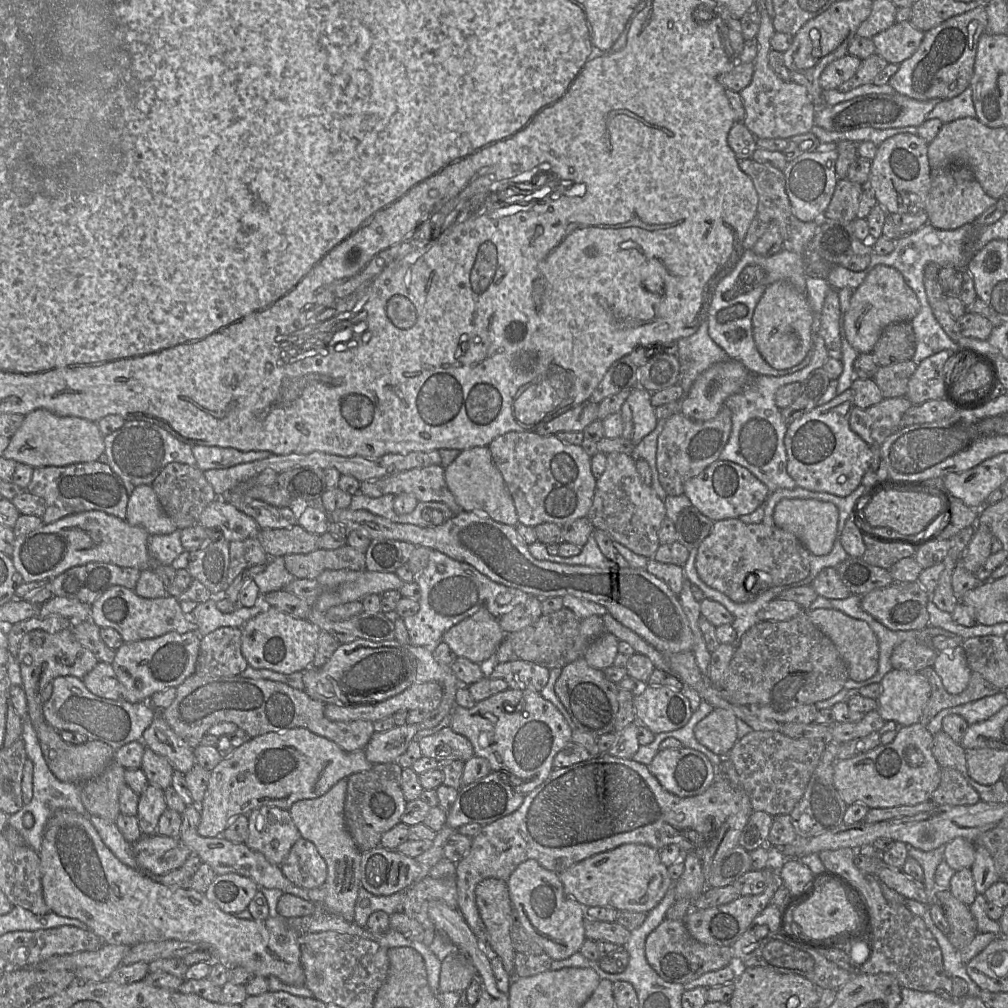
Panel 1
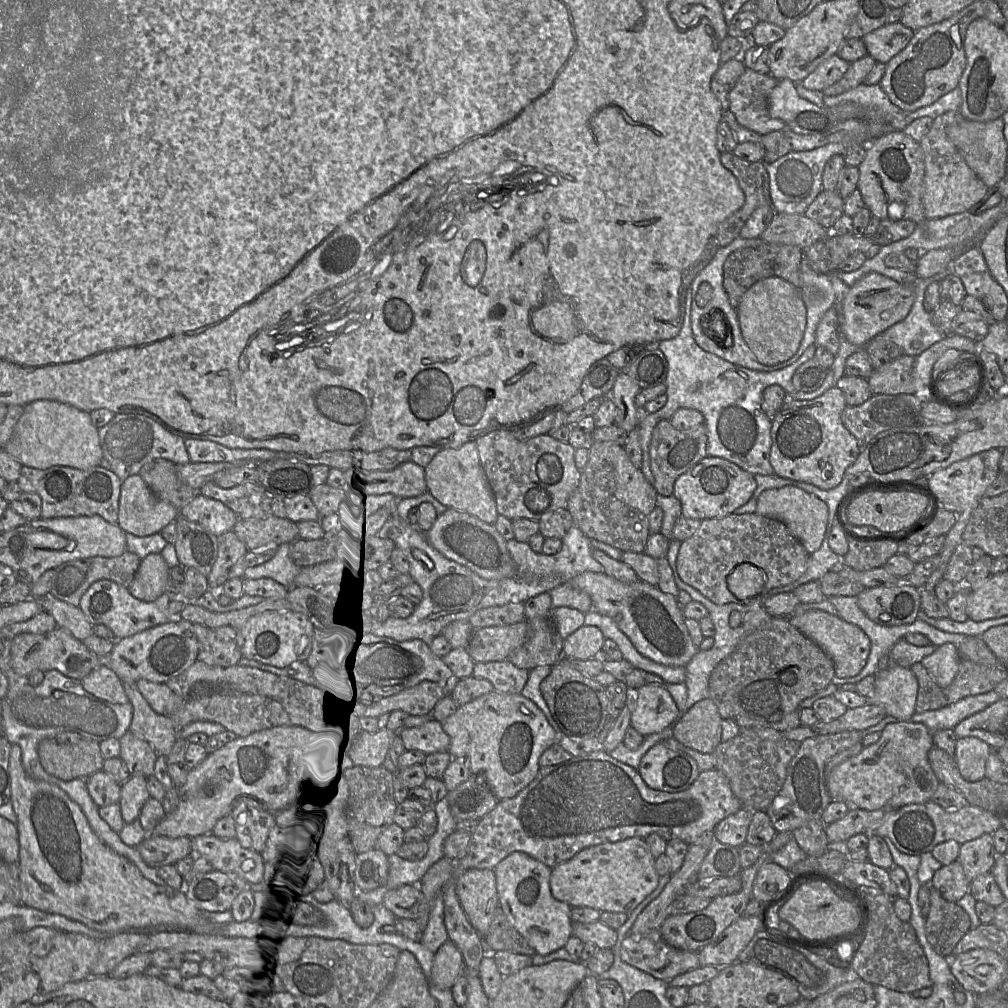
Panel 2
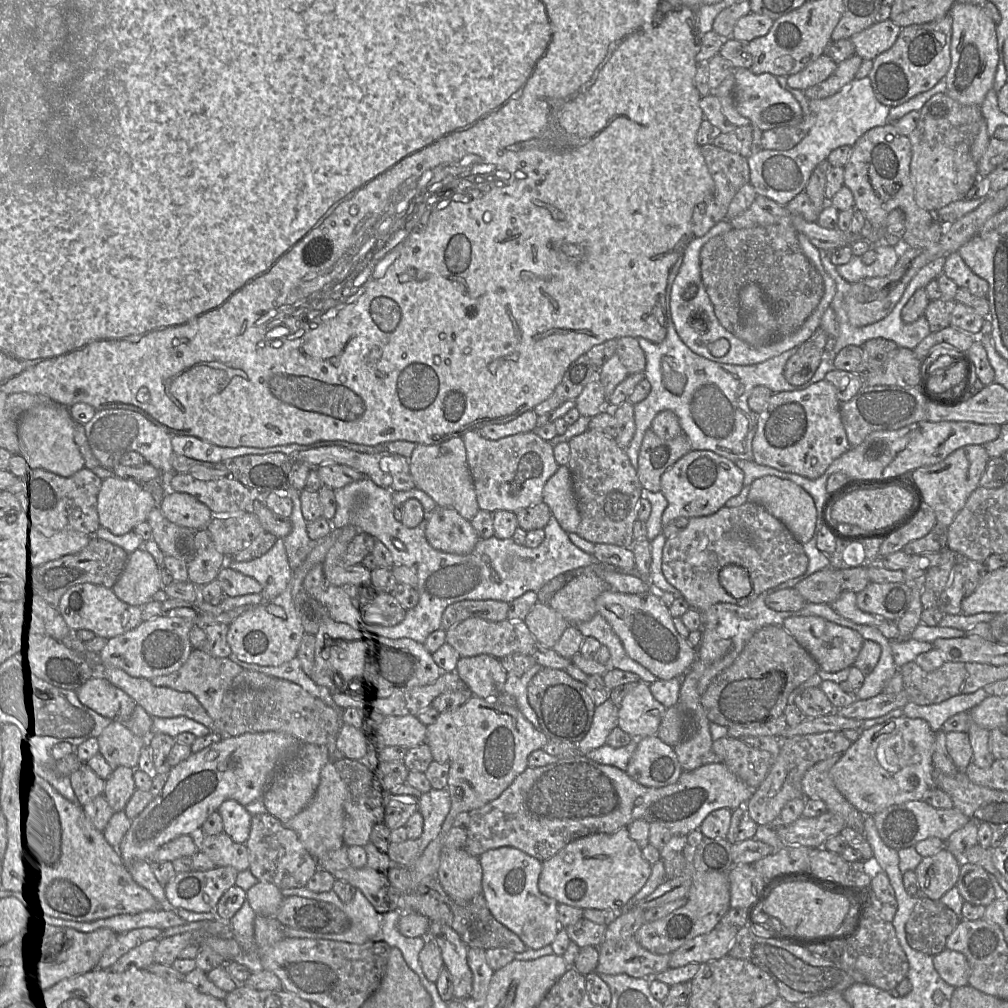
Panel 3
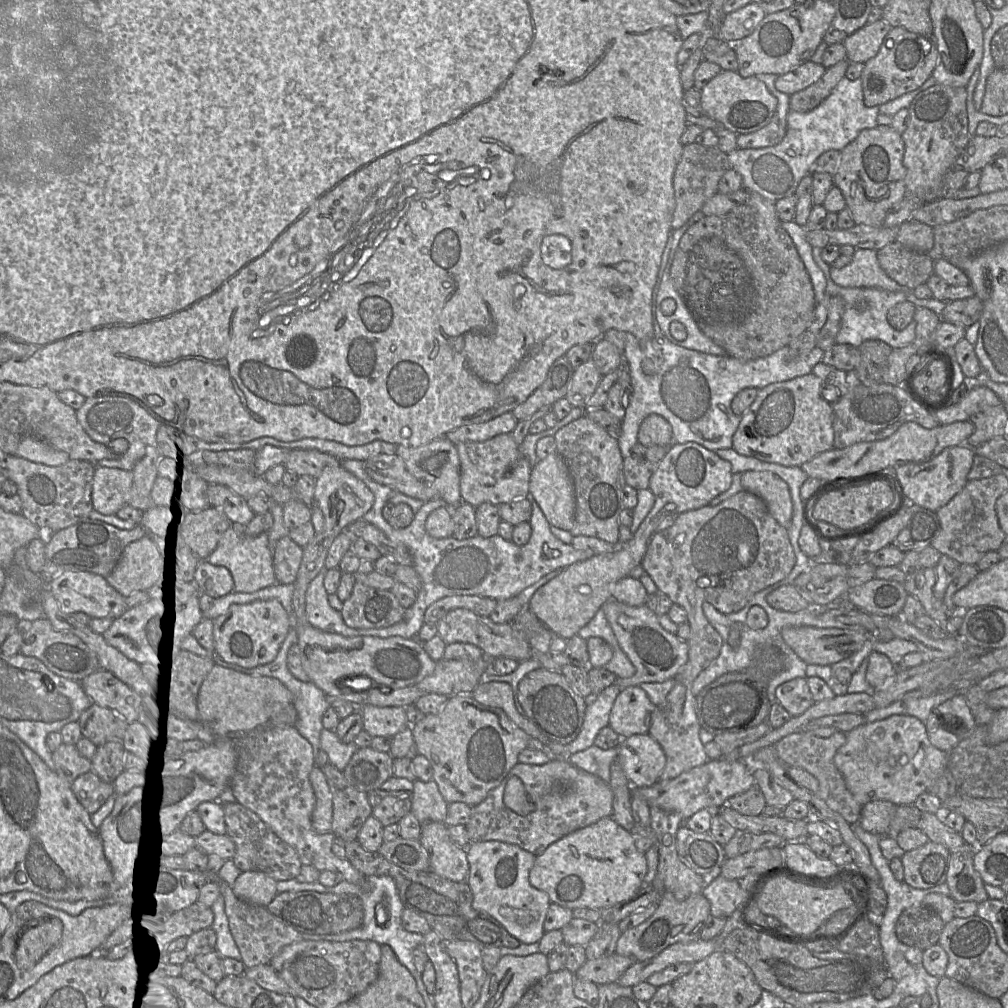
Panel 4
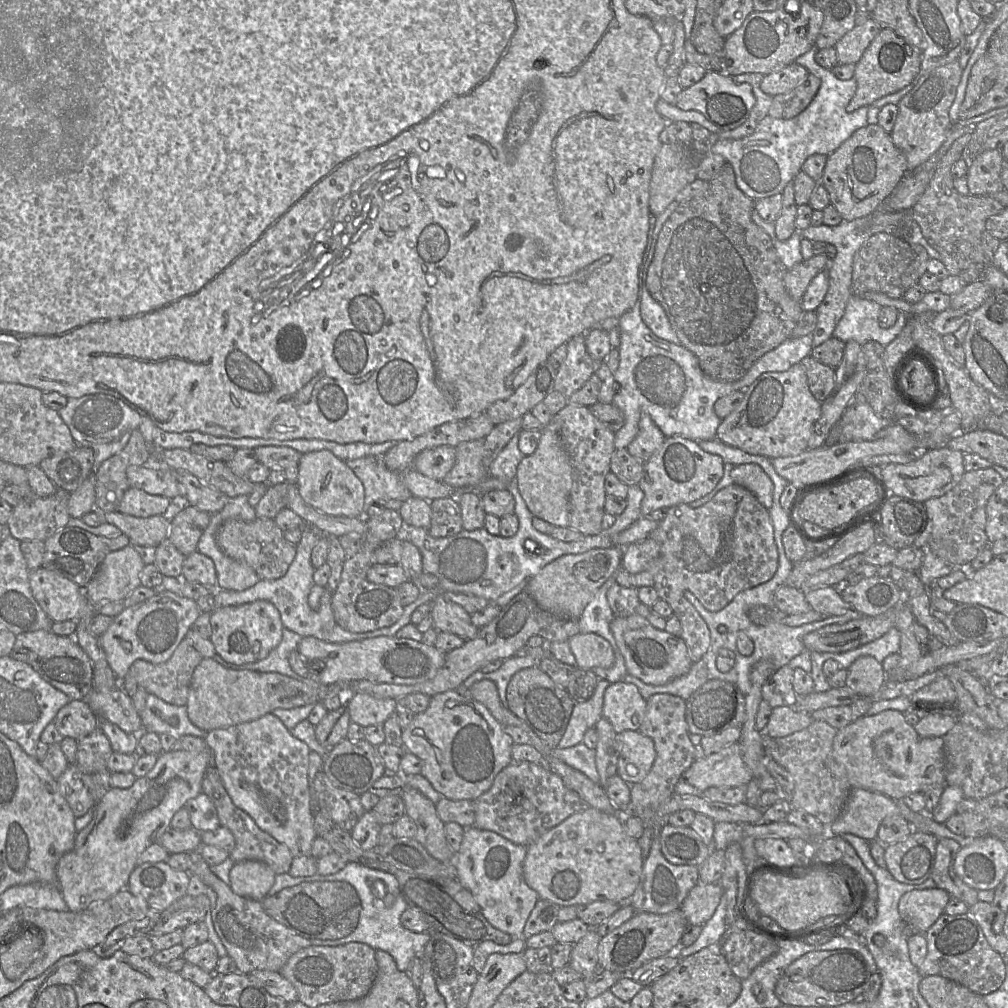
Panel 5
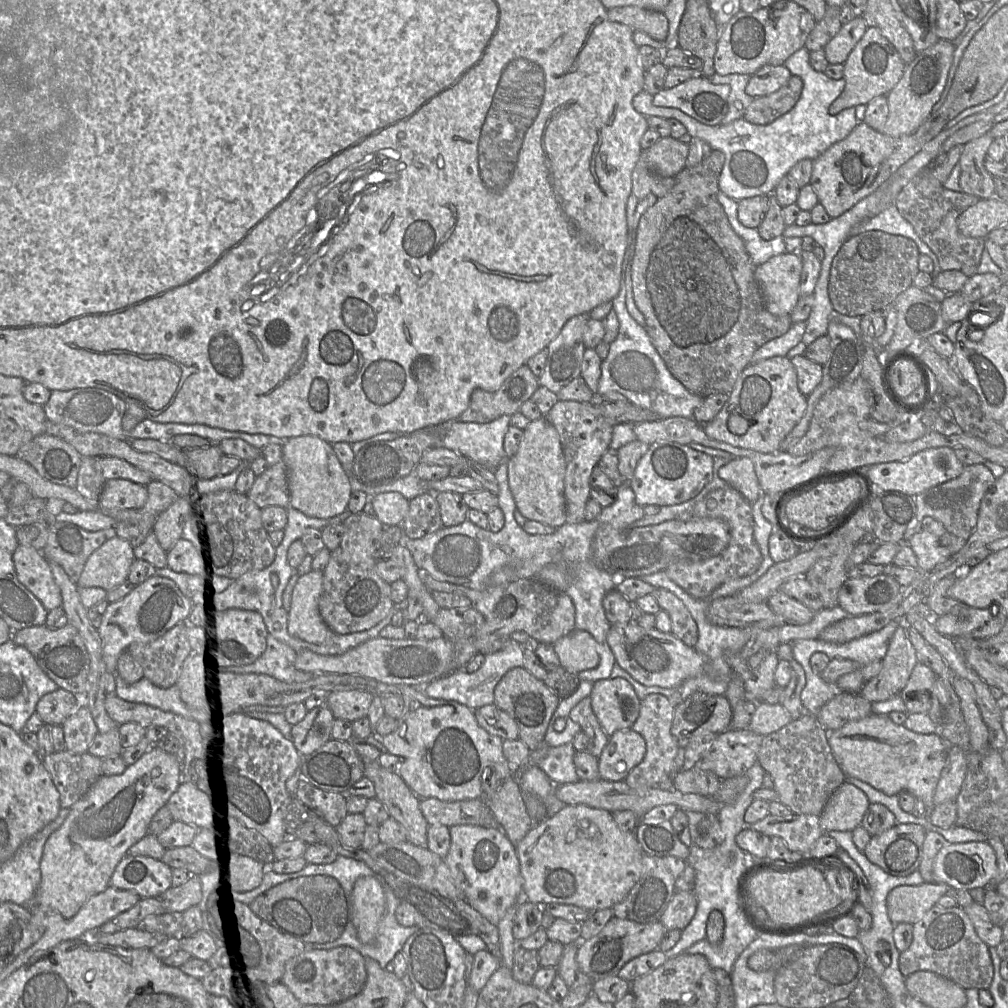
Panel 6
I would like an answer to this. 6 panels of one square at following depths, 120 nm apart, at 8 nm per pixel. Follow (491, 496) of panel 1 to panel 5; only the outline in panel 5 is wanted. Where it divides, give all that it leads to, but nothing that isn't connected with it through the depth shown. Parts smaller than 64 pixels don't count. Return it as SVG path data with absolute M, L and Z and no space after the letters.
M437 446L420 452L415 457L412 468L428 478L443 481L452 469L455 459L454 447Z

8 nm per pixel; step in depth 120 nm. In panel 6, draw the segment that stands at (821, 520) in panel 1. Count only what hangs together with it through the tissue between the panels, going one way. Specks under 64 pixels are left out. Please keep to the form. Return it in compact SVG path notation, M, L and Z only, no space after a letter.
M736 457L728 461L719 469L718 475L750 503L755 503L762 496L754 463L748 457Z

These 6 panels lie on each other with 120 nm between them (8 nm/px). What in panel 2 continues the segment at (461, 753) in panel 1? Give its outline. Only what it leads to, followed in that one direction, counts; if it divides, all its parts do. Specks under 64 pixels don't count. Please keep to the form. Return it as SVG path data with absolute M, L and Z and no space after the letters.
M428 720L419 727L403 727L397 733L406 750L419 750L426 755L448 752L450 737L442 728L442 722Z

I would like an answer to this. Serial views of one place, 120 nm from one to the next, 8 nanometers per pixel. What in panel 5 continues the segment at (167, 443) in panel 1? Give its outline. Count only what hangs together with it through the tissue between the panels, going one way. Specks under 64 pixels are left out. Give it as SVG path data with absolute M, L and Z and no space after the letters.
M106 394L67 398L67 404L58 411L58 414L68 426L78 446L93 450L93 471L127 445L132 431L139 429L142 420L142 416L123 401Z

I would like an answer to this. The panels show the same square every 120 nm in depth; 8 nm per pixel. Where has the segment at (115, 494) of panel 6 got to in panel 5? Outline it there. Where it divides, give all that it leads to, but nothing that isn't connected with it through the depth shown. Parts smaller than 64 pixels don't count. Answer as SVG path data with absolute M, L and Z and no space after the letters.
M130 487L125 491L116 512L146 518L155 515L170 516L174 509L173 500Z

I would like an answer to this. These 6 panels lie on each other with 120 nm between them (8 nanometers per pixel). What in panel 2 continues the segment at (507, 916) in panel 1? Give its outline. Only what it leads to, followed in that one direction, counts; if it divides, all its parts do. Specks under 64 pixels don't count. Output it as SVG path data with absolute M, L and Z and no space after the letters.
M468 869L455 880L460 904L473 928L482 936L488 932L494 912L499 907L495 873L491 869Z

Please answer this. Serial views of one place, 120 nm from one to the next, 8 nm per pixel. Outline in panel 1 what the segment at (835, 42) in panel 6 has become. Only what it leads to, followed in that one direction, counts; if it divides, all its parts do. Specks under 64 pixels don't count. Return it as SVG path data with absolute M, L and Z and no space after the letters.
M905 21L895 23L871 39L876 47L876 55L890 64L901 64L917 51L924 34L909 21Z

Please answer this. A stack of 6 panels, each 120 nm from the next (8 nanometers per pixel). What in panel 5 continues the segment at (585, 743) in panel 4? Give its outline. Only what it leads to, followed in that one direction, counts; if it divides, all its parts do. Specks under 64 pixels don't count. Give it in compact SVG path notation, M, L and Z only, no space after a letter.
M599 680L589 699L575 703L567 729L555 749L565 749L582 743L585 733L603 718L604 692L610 684L606 680Z

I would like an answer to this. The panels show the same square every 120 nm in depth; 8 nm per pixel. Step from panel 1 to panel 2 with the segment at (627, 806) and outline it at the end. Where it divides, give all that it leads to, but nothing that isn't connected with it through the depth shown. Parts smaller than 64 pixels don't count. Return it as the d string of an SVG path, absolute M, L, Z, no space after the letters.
M600 750L596 752L591 752L581 756L573 756L569 760L564 762L554 764L551 766L540 767L537 775L535 778L520 792L518 792L515 796L500 800L494 809L488 812L485 816L478 820L477 827L471 833L471 839L468 845L468 848L465 854L453 862L453 877L451 880L444 886L443 888L443 901L444 901L444 924L448 934L448 941L452 942L458 950L461 952L463 961L465 964L465 972L464 975L468 976L479 976L479 966L482 958L487 955L486 950L484 949L484 941L482 936L473 928L470 924L461 904L458 899L456 893L456 885L455 880L456 878L465 872L468 869L491 869L493 870L494 867L502 861L505 857L510 855L513 852L525 852L532 858L542 862L543 864L549 866L550 868L555 867L556 865L571 859L575 856L579 851L590 847L595 846L598 844L603 844L607 842L617 842L631 837L641 837L645 838L648 835L655 833L661 836L666 841L671 839L680 839L687 844L691 845L694 844L697 839L702 837L707 832L713 832L715 825L721 821L722 819L726 818L727 816L738 812L742 807L741 801L738 797L733 793L730 784L725 777L725 775L717 770L705 770L701 771L697 779L691 784L689 788L681 792L665 792L654 790L647 786L641 775L639 774L638 770L624 764L613 757L611 757L607 752Z

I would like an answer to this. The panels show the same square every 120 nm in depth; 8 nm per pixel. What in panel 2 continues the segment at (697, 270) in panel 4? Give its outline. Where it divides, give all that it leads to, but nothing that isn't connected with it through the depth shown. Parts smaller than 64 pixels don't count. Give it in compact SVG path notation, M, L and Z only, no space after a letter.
M763 241L757 247L747 247L732 252L724 262L723 287L734 308L740 302L742 295L757 281L776 276L793 284L801 294L807 306L818 306L823 300L823 293L814 285L805 284L800 277L800 262L802 253L794 245L775 244Z

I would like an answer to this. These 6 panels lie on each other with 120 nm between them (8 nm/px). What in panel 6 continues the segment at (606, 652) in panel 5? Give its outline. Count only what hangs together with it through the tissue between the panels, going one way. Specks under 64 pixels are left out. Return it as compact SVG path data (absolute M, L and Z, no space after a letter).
M574 629L553 645L560 667L570 673L590 670L599 664L597 642L588 632Z

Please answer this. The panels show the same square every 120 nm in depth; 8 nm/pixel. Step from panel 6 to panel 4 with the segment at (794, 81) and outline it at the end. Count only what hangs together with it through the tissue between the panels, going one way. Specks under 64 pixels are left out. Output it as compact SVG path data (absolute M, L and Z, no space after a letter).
M843 60L826 69L823 76L809 87L790 95L789 109L793 112L806 113L820 105L845 77L851 62Z

